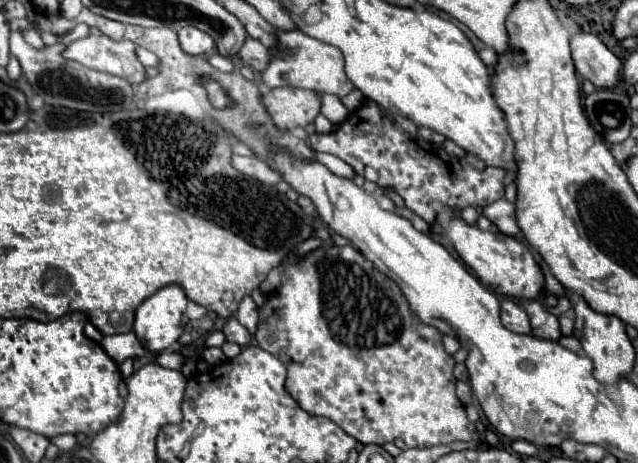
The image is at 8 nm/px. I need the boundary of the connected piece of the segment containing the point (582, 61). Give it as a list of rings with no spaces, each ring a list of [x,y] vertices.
[[[579,30],[571,38],[575,70],[595,88],[613,88],[619,82],[621,60],[593,34]]]

